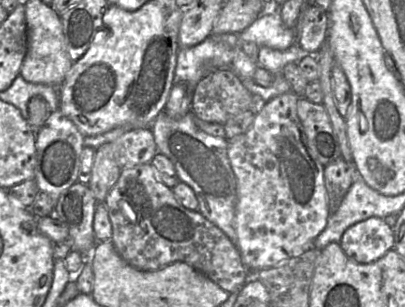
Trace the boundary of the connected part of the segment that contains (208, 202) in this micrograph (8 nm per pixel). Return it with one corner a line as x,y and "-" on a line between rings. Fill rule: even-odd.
163,110
152,123
151,130
158,153
172,161
180,181
194,191
198,199
198,211
221,229
237,247
235,229
237,183
228,157
227,140
200,130
194,121
193,112
174,119

